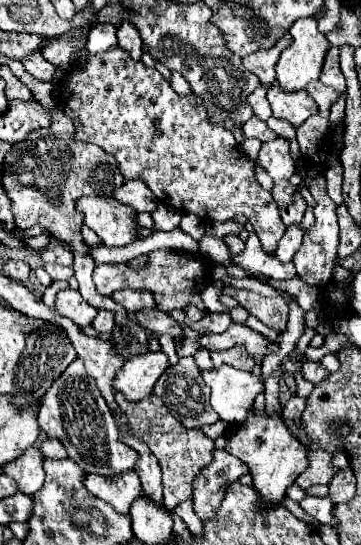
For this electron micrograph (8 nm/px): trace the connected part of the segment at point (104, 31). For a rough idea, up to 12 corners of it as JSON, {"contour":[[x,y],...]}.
{"contour":[[97,23],[87,37],[89,53],[105,51],[115,41],[113,23]]}

